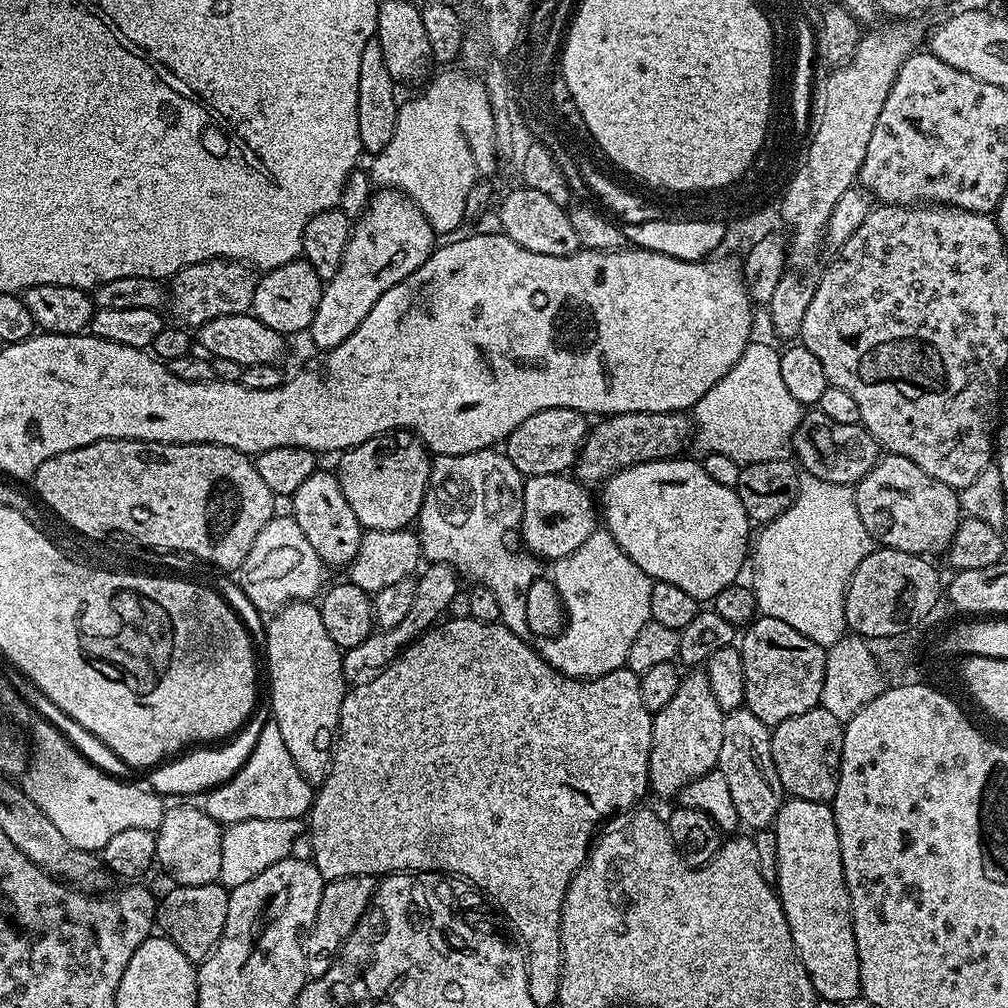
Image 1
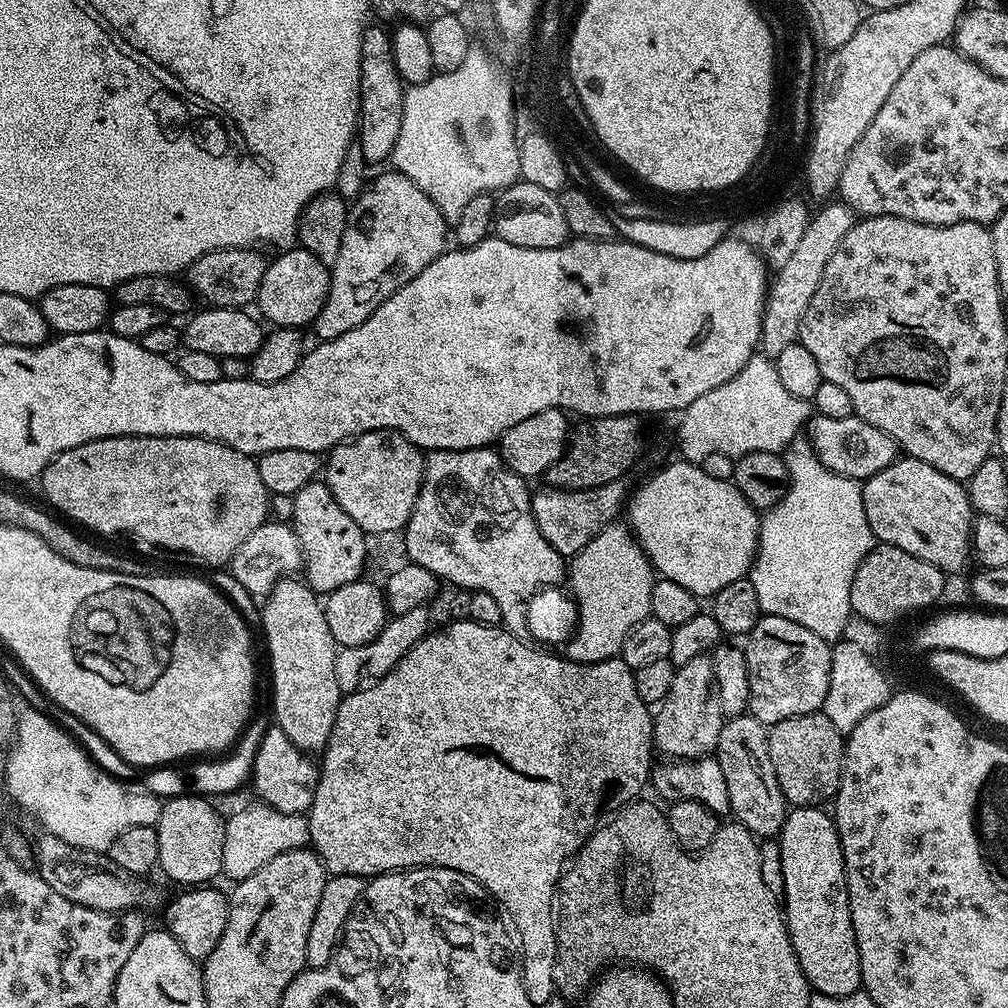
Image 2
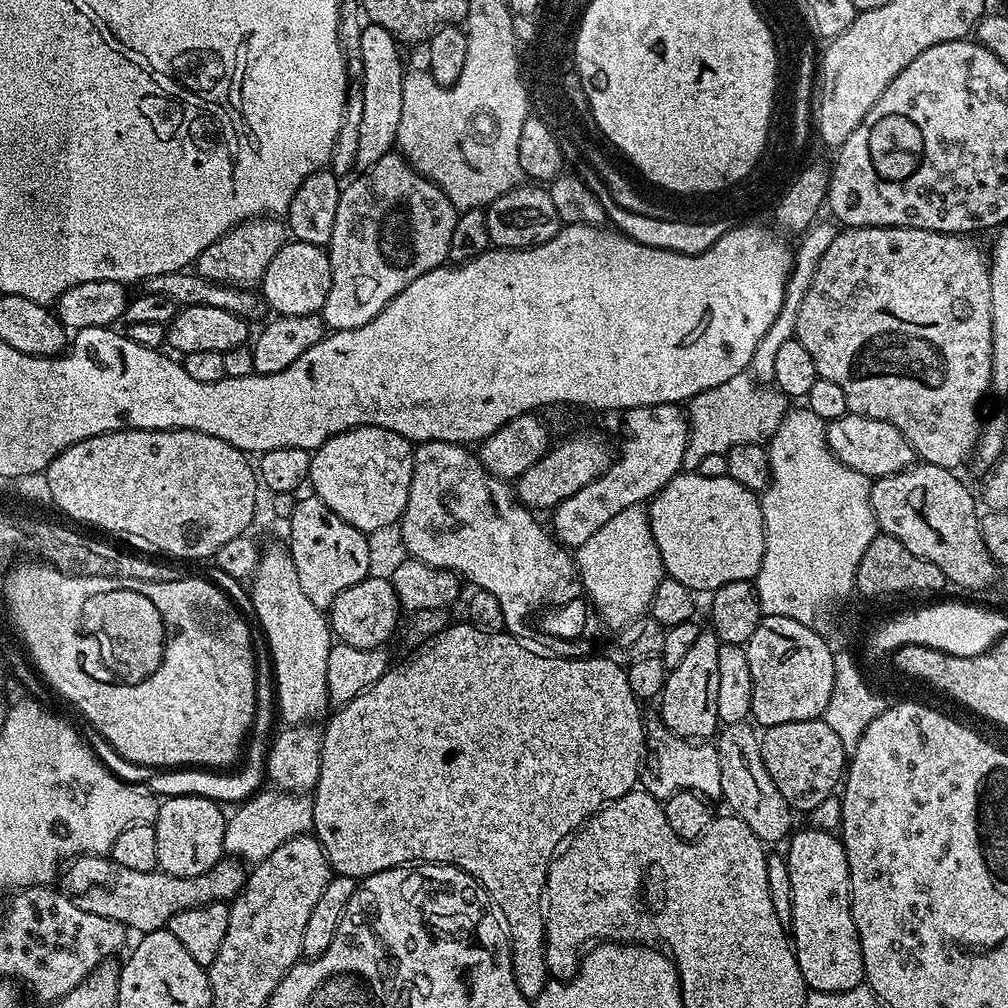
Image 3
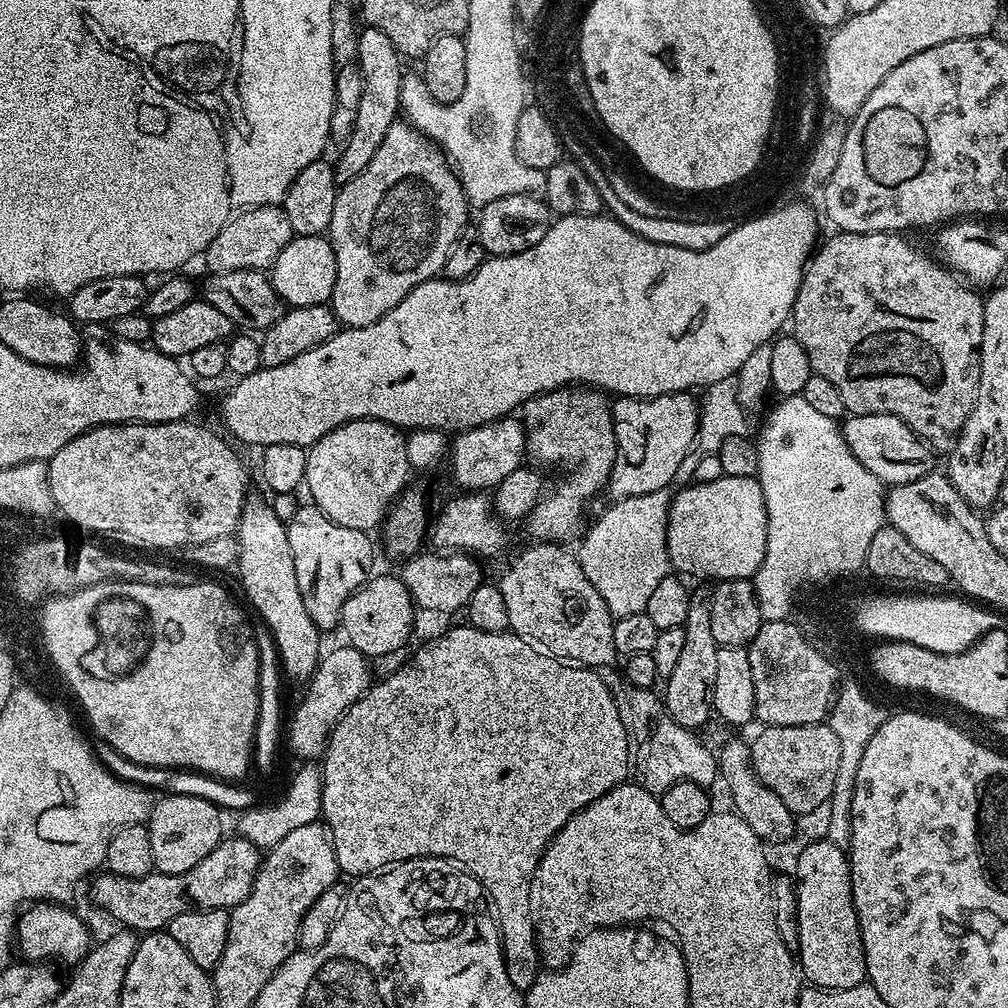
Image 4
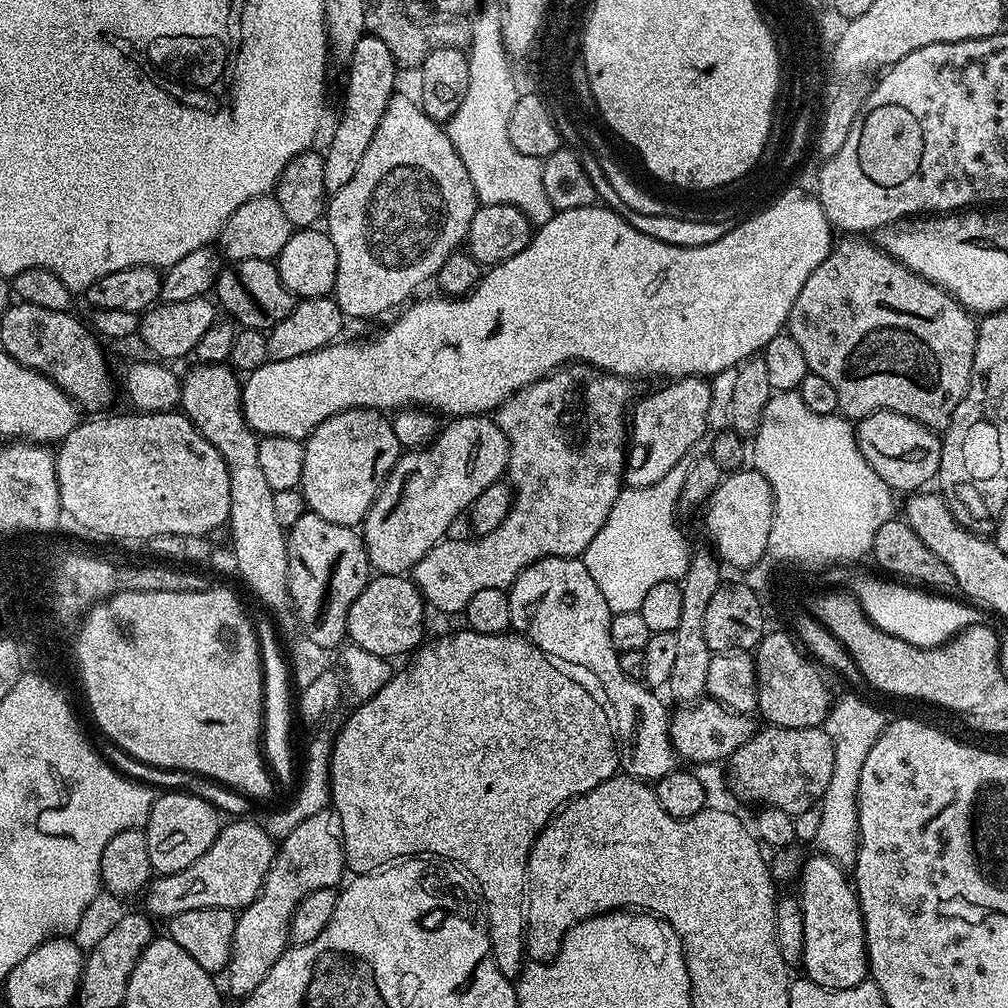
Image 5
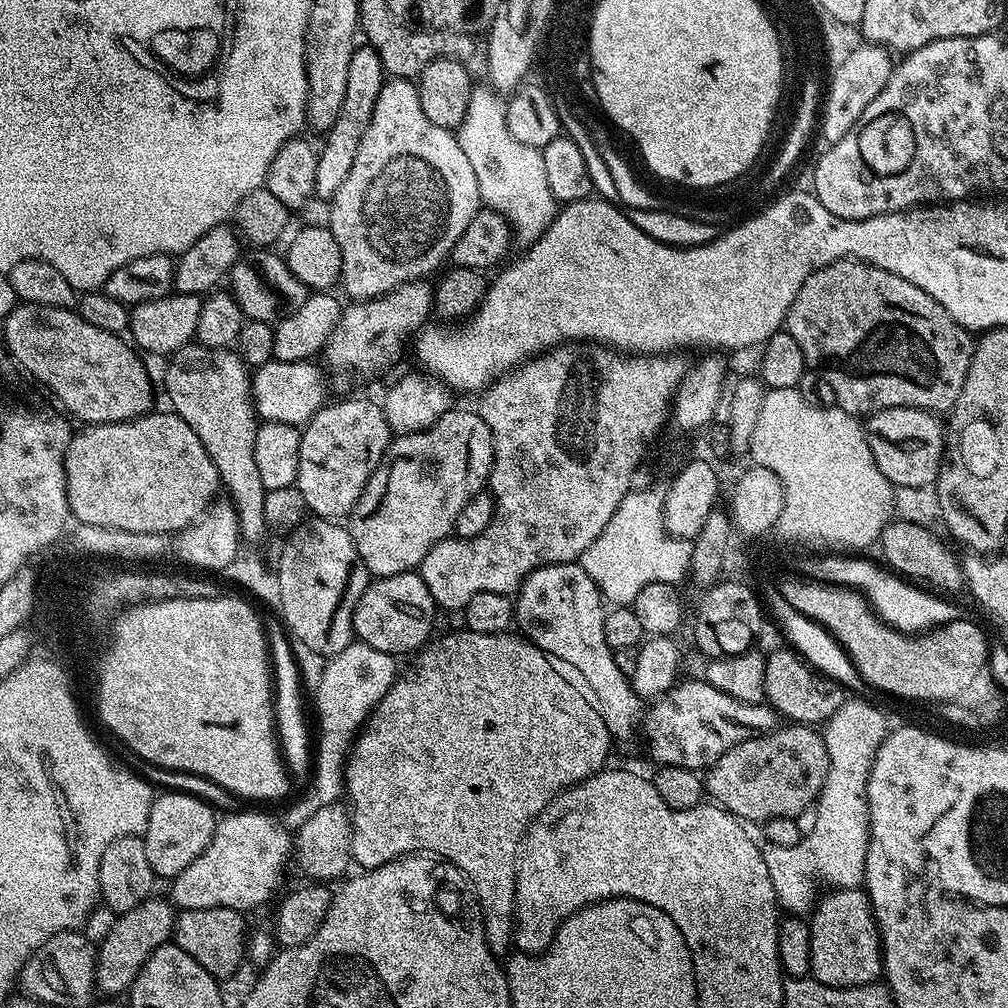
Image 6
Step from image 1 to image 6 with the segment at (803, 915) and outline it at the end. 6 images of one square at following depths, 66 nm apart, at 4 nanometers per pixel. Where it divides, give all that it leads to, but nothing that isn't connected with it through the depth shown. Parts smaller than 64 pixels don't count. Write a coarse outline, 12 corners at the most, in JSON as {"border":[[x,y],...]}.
{"border":[[837,888],[810,916],[811,975],[873,983],[880,929],[867,892]]}

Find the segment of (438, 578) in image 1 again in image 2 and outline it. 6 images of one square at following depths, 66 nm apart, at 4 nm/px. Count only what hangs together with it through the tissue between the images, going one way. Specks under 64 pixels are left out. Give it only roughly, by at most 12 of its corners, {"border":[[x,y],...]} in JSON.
{"border":[[427,607],[392,616],[362,646],[340,648],[341,693],[374,686],[430,631]]}

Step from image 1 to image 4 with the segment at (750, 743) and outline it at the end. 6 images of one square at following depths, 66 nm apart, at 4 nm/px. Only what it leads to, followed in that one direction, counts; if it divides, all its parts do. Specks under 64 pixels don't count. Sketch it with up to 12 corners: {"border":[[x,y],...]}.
{"border":[[751,747],[717,753],[733,809],[763,843],[784,844],[795,813],[752,768]]}

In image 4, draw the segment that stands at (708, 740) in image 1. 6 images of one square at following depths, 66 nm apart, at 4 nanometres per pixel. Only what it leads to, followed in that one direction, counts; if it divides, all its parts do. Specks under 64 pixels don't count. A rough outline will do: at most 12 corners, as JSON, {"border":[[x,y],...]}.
{"border":[[693,593],[685,644],[666,678],[664,706],[679,725],[712,716],[719,645],[710,602]]}

